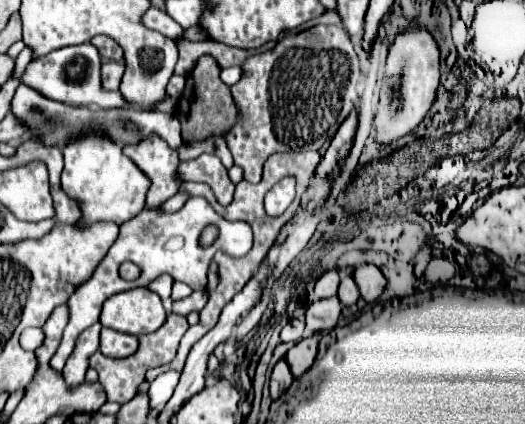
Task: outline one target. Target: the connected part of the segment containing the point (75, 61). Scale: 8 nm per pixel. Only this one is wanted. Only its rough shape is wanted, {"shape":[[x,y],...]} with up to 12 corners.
{"shape":[[92,43],[30,61],[20,81],[66,105],[126,105],[104,91]]}

